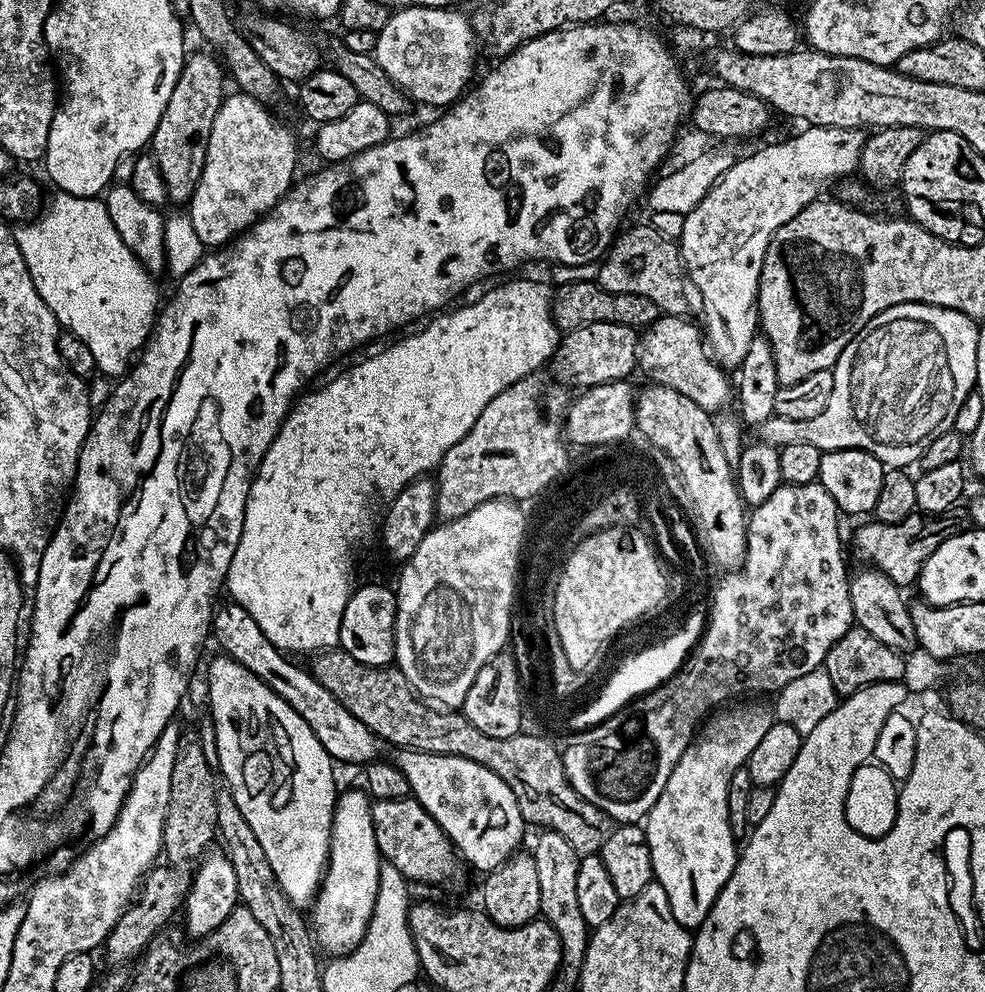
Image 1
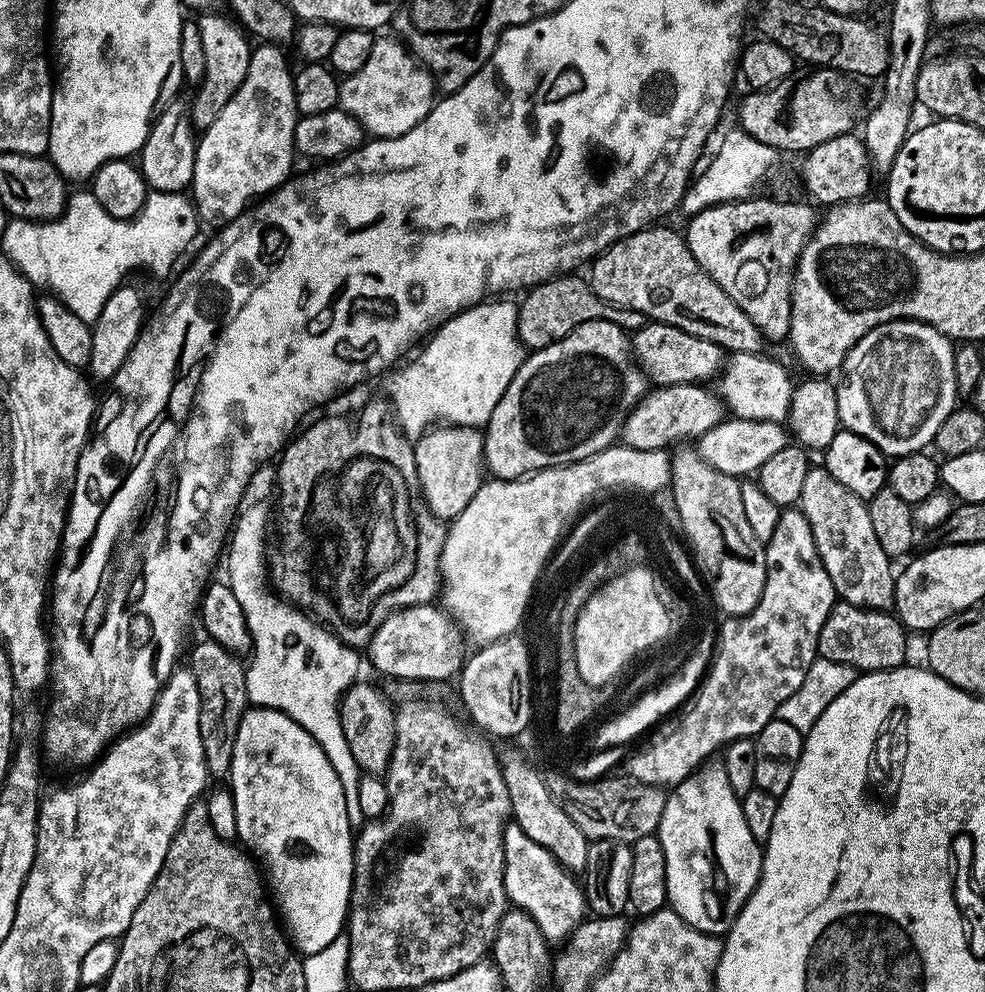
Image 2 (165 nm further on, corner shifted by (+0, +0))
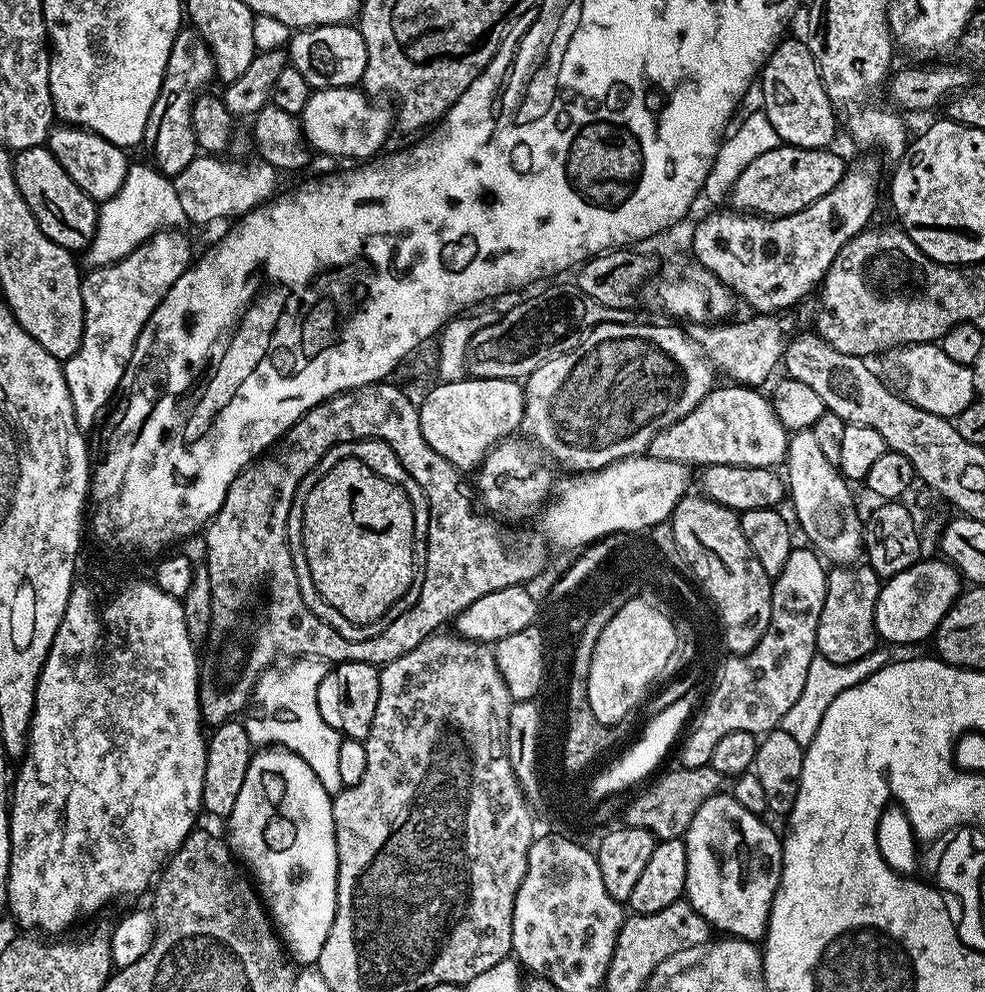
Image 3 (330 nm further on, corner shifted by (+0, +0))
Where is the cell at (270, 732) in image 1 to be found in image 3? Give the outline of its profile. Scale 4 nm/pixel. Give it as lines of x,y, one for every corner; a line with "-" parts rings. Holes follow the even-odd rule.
264,746
252,757
246,770
246,782
242,782
238,802
226,817
226,824
227,843
246,865
285,949
291,953
297,965
315,965
322,954
322,946
326,946
330,926
336,917
338,846
334,834
332,796
298,754
289,748

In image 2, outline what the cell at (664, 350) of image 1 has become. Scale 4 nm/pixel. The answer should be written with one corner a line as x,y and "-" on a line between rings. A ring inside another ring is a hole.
731,353
718,377
718,395
727,411
737,420
783,423
792,401
794,380
787,370
766,354

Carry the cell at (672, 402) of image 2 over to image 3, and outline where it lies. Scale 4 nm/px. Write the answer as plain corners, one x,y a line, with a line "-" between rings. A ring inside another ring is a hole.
752,386
713,387
711,392
678,422
654,434
647,455
689,466
729,464
776,468
785,463
790,432
779,421
773,401

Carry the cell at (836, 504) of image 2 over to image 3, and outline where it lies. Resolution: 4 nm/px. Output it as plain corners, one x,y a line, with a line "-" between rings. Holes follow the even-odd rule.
811,428
793,431
789,435
788,453
785,456
784,476
788,498
798,520
797,527
802,528
808,541
831,565
855,564
863,557
863,519
852,502
851,485
839,472
837,465
825,458

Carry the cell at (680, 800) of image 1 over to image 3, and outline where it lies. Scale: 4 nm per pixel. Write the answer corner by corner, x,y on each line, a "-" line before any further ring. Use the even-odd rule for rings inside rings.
731,794
706,798
682,839
686,846
684,896
713,929
732,938
763,941
776,891
784,849
781,837
746,806
738,806

